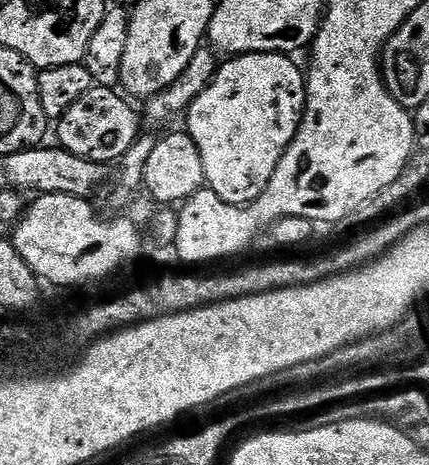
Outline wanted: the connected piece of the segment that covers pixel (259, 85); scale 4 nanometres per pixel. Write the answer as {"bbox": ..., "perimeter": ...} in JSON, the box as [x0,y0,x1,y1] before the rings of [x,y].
{"bbox":[185,52,307,205],"perimeter":[[[254,52],[228,59],[218,65],[209,87],[192,102],[185,113],[185,131],[201,150],[203,179],[206,187],[230,204],[248,205],[263,193],[273,170],[299,132],[303,109],[307,107],[307,81],[304,69],[281,52]]]}

